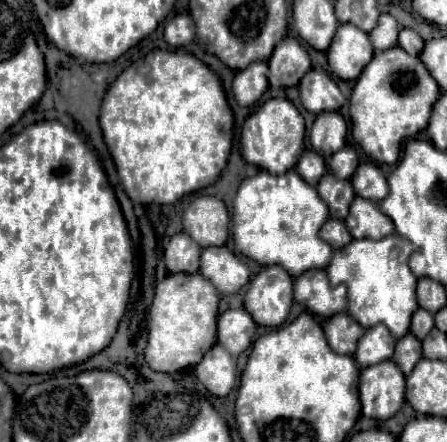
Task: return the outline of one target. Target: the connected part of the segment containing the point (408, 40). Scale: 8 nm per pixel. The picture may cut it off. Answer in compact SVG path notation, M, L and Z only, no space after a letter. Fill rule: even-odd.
M402 29L400 31L400 39L398 45L408 53L408 55L420 55L420 51L424 49L424 39L412 31L412 29Z

